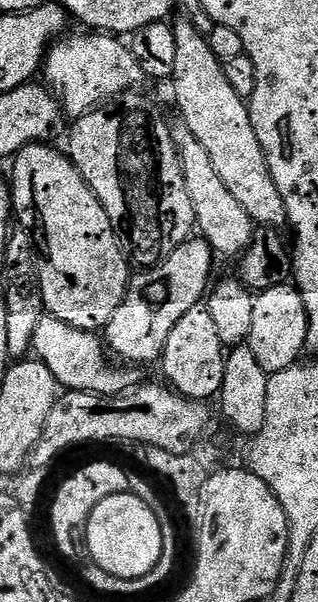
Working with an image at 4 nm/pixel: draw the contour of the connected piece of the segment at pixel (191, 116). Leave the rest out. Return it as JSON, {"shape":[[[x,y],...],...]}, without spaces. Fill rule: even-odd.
{"shape":[[[181,18],[181,21],[176,21],[173,24],[173,33],[175,34],[175,70],[171,77],[171,85],[173,84],[173,96],[177,99],[177,108],[181,111],[179,116],[180,123],[187,126],[187,130],[191,130],[191,134],[195,134],[195,138],[199,138],[199,143],[207,149],[207,155],[211,158],[211,166],[215,166],[215,171],[219,173],[219,178],[223,178],[223,186],[227,186],[227,190],[231,190],[231,195],[239,201],[239,206],[243,206],[243,210],[247,210],[247,214],[253,219],[254,225],[269,225],[273,228],[280,229],[286,223],[285,219],[285,203],[283,202],[283,194],[279,194],[279,190],[275,186],[275,178],[271,178],[271,170],[267,166],[267,158],[263,154],[263,146],[259,142],[259,138],[255,138],[255,126],[251,126],[251,114],[249,113],[249,106],[247,100],[240,97],[235,92],[231,83],[227,80],[227,74],[224,73],[225,65],[219,57],[212,52],[209,45],[209,37],[206,33],[200,32],[192,20],[188,18]]]}

